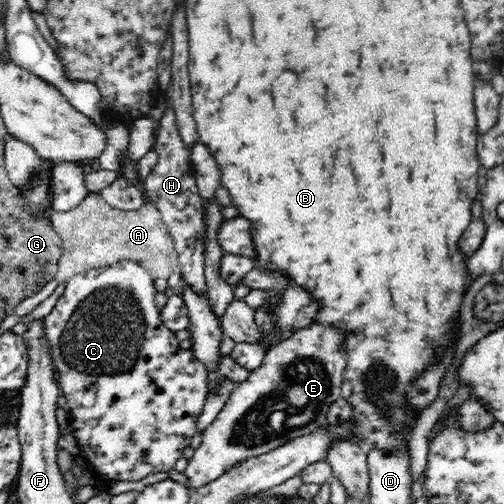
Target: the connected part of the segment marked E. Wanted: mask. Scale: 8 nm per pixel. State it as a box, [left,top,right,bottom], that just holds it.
[183,322,348,492]

